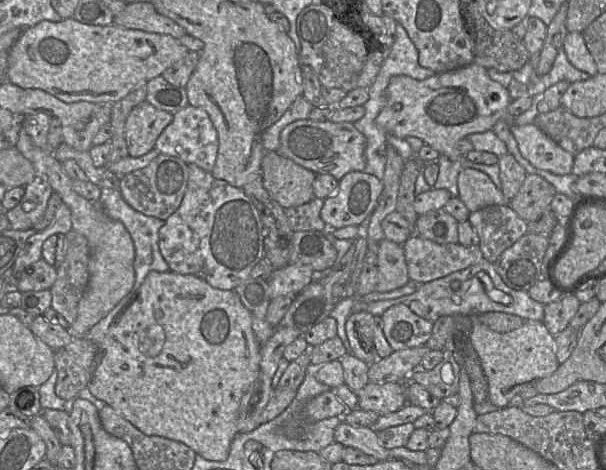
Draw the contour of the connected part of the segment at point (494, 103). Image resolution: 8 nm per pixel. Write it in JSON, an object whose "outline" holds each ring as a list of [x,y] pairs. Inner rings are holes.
{"outline":[[[471,63],[467,66],[457,68],[455,70],[435,73],[433,76],[428,77],[424,80],[417,80],[407,75],[396,75],[391,77],[389,84],[386,89],[386,104],[379,112],[376,117],[376,124],[381,128],[387,135],[392,135],[401,139],[406,139],[406,137],[417,137],[421,139],[425,144],[431,146],[435,149],[440,155],[446,156],[451,160],[463,160],[465,155],[461,155],[457,149],[457,142],[470,134],[486,132],[492,130],[494,124],[502,118],[511,118],[508,116],[508,106],[511,103],[512,99],[509,95],[508,90],[503,87],[500,83],[492,80],[489,76],[488,70],[476,63]]]}

